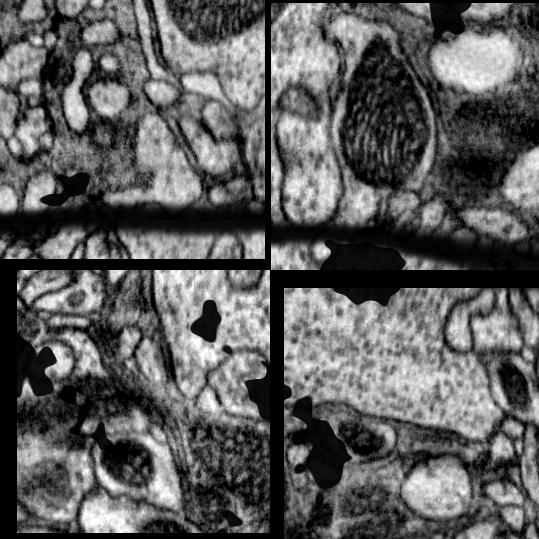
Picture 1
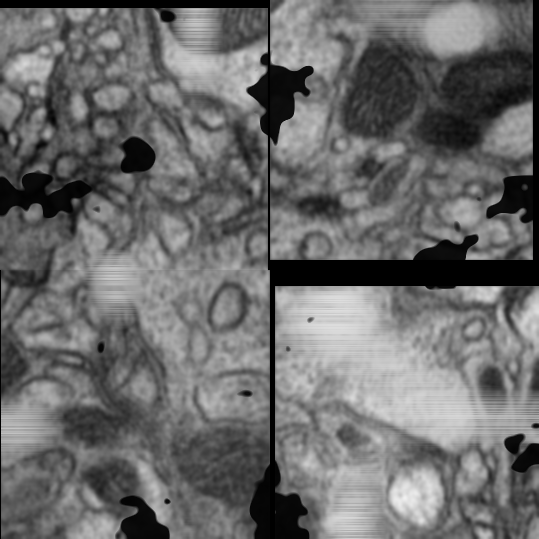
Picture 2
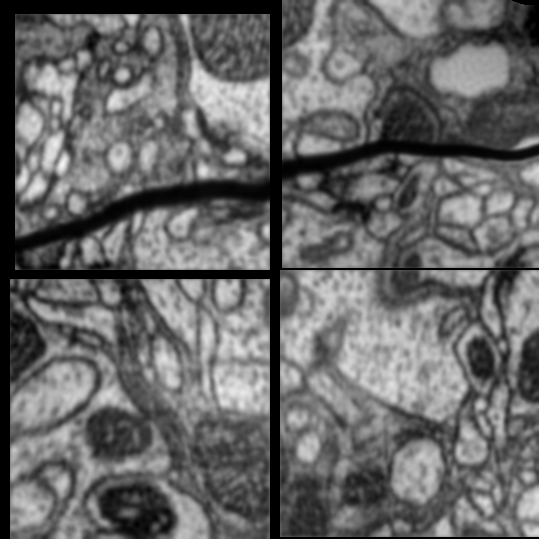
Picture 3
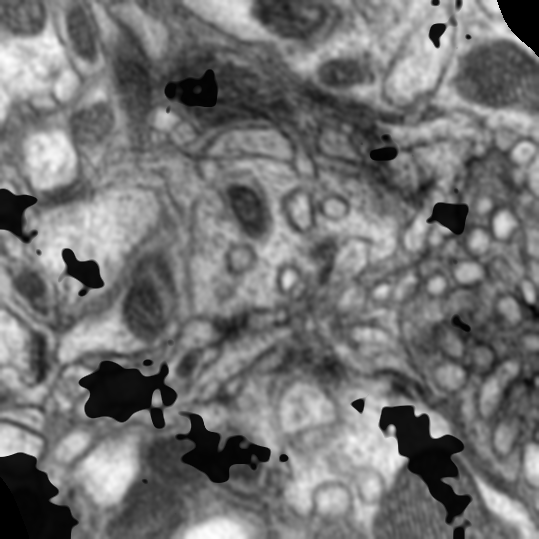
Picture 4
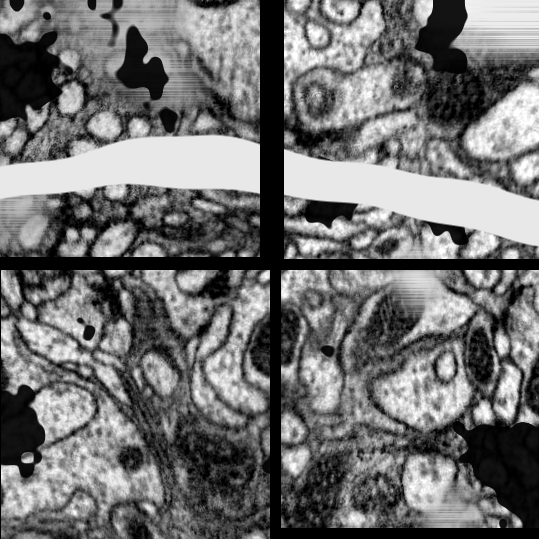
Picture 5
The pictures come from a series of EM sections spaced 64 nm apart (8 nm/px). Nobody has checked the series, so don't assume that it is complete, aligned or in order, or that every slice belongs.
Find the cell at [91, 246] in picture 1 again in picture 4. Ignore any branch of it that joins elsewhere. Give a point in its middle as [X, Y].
[416, 230]

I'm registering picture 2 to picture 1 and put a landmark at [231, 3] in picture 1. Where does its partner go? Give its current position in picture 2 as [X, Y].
[230, 17]

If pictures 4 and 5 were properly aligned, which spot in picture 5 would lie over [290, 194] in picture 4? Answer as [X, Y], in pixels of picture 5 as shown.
[220, 351]

